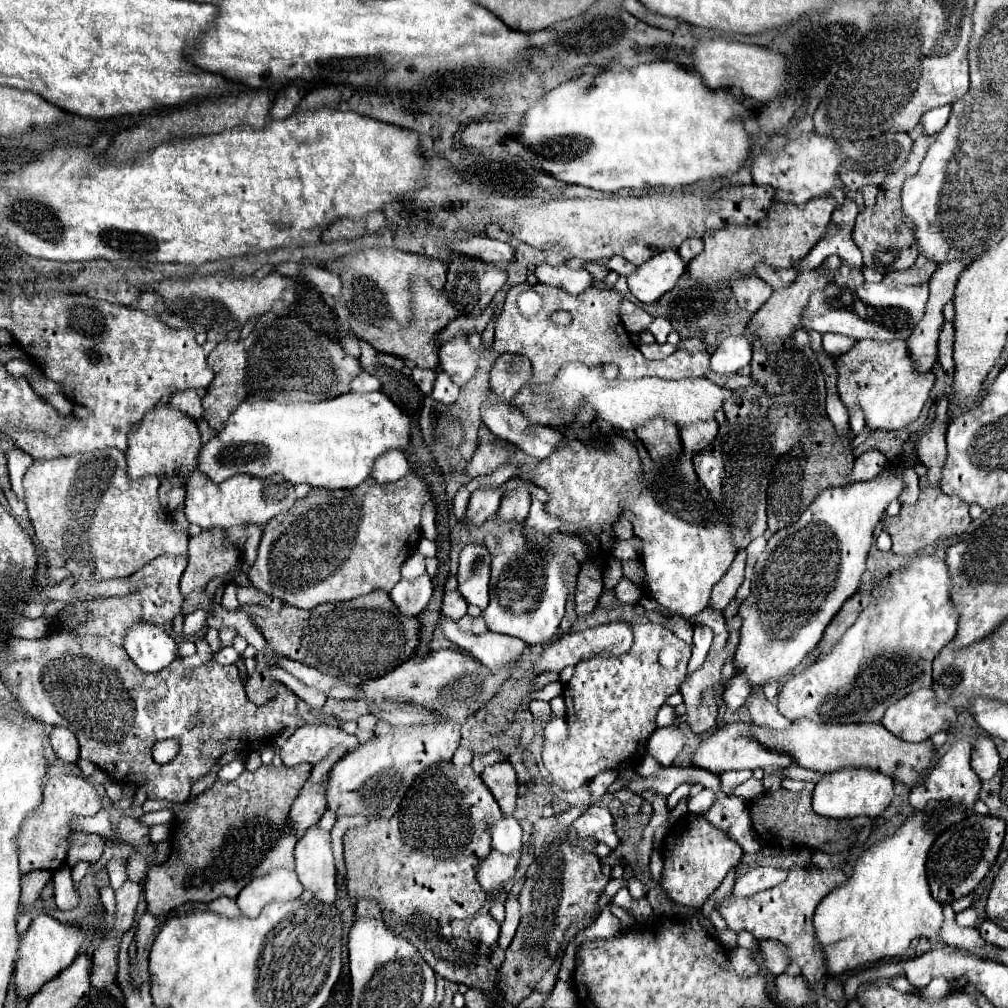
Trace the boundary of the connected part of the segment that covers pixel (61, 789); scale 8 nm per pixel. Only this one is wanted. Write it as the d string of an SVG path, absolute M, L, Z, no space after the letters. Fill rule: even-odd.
M54 775L44 785L44 801L42 805L26 817L22 823L22 833L18 835L18 855L20 855L20 871L28 873L32 869L50 869L56 871L68 853L70 833L76 829L72 825L74 815L94 815L100 809L100 795L94 785L84 777L76 775Z

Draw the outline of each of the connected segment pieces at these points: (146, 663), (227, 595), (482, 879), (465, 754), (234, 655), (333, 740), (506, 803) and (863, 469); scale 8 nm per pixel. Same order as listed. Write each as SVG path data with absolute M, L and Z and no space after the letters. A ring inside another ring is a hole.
M152 623L134 625L124 639L124 649L146 673L156 673L178 657L178 643L162 627Z
M228 583L228 585L226 585L224 595L222 595L222 605L224 605L226 609L238 609L238 607L240 607L240 603L238 603L238 599L236 599L236 591L238 591L238 587L236 587L234 583Z
M492 851L478 867L478 883L486 893L502 889L516 873L520 861L520 853L502 855L500 851Z
M460 745L458 749L456 749L456 753L454 753L454 759L452 759L452 763L454 765L470 765L470 761L472 761L472 751L468 749L468 747L464 747L464 745Z
M224 647L218 653L214 653L212 661L218 663L218 665L232 665L232 663L238 661L238 657L240 657L240 653L234 647Z
M304 725L298 727L280 747L280 759L286 767L294 767L300 763L316 765L330 753L330 749L338 745L348 747L348 745L356 745L356 741L340 727Z
M494 763L494 767L486 767L480 773L480 777L486 783L486 787L492 791L504 815L510 815L516 807L516 797L518 797L518 781L514 767L502 767Z
M870 449L870 451L864 451L856 463L854 463L854 471L850 475L850 479L846 481L846 485L854 483L854 481L870 481L874 479L886 465L886 457L882 451L878 449Z

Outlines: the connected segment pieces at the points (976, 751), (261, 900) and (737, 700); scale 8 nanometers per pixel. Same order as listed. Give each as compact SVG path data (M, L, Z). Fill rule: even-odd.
M978 737L976 743L974 743L974 749L972 749L972 769L974 769L974 773L982 781L988 781L996 775L998 765L1000 765L1000 757L998 757L998 751L996 751L992 739Z
M276 869L264 877L250 881L242 893L238 893L236 903L246 917L258 917L264 905L270 901L290 901L300 897L304 891L296 873L290 869Z
M734 675L728 683L726 683L726 689L722 693L722 699L724 699L724 705L730 709L730 711L736 711L738 707L744 705L746 697L752 693L750 689L750 683L744 675Z

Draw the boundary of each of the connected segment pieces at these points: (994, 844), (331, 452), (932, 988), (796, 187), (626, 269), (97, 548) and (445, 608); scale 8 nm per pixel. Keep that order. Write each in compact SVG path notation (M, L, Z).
M970 815L936 837L926 859L930 893L938 903L952 903L972 893L994 865L1004 841L1004 819L992 815Z
M344 393L334 399L318 403L278 403L270 399L248 397L226 421L224 431L210 439L198 455L198 469L214 483L226 481L238 473L254 477L282 475L292 483L308 483L310 487L344 489L356 487L372 473L374 461L390 449L406 449L410 443L410 419L404 415L388 395L374 393Z
M938 977L938 979L930 981L926 991L920 991L920 997L924 997L924 1001L938 1001L938 999L946 997L946 993L950 993L950 985L944 977Z
M804 133L802 137L792 139L786 149L780 149L778 153L756 155L752 163L752 179L756 185L774 187L778 201L796 205L806 205L810 199L828 195L832 187L844 189L840 171L844 171L844 157L840 157L836 141L818 133Z
M612 257L612 259L608 261L608 269L610 269L610 271L616 271L618 275L630 275L630 273L636 271L638 267L632 265L632 263L628 263L624 257Z
M104 449L104 451L94 451L94 453L78 453L78 455L70 455L70 457L58 457L58 459L36 459L26 475L24 475L24 493L26 493L26 505L28 505L28 513L34 525L34 543L38 551L56 551L64 557L64 567L70 571L70 577L74 581L102 581L102 579L114 579L114 577L128 577L132 573L136 573L138 569L142 569L146 563L150 563L152 559L156 559L158 555L170 553L170 555L182 555L188 549L188 535L176 533L168 527L166 517L170 511L164 511L158 503L158 485L160 481L156 477L144 477L138 481L128 479L126 475L126 457L124 451L120 449Z
M458 591L444 595L444 603L442 603L442 615L444 617L458 621L460 617L466 615L466 609L468 609L468 603L464 601L464 597Z

